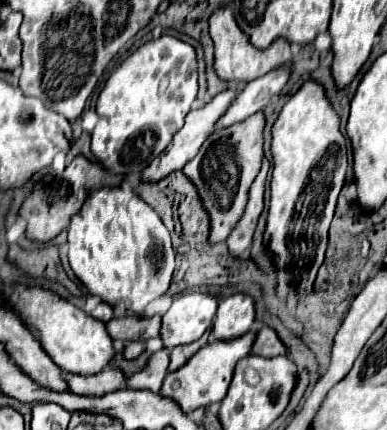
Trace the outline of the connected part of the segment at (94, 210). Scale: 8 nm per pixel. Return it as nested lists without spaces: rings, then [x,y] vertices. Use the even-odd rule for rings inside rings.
[[[125,186],[113,188],[99,188],[89,190],[85,204],[81,210],[71,218],[69,224],[69,264],[75,276],[89,288],[91,294],[99,296],[103,302],[115,306],[125,304],[135,314],[143,314],[143,308],[163,296],[169,288],[171,274],[175,268],[175,254],[171,248],[171,236],[157,212],[143,202],[133,190],[125,190]]]

